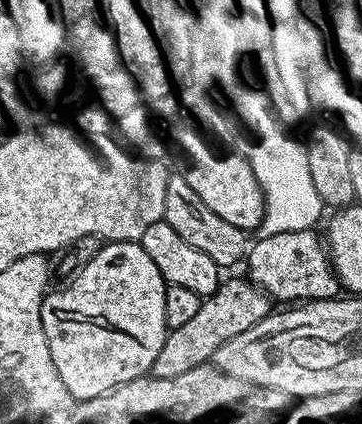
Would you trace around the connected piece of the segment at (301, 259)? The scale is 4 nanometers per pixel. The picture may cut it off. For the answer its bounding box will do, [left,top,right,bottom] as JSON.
[247,228,342,302]

